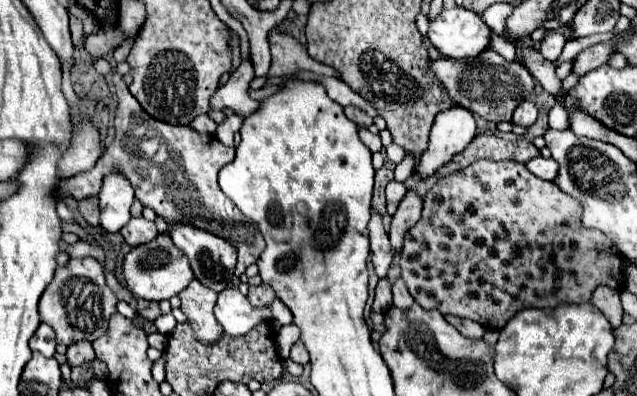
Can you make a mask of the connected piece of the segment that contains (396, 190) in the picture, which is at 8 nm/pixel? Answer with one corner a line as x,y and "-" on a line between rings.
392,180
392,182
386,186
386,200
388,200
388,214
390,214
390,216
396,212
398,204
400,204
400,200
404,198
406,192
408,192
406,186
404,186
402,182
396,182
396,180

